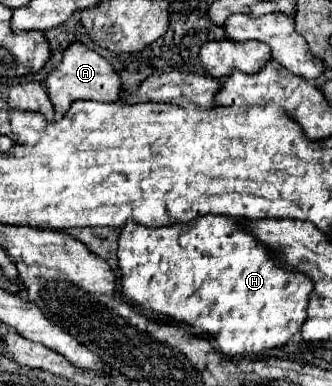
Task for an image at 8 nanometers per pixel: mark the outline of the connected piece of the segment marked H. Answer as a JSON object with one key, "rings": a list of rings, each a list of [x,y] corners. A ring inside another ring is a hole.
{"rings":[[[202,215],[190,223],[168,227],[144,227],[134,221],[126,223],[118,237],[118,267],[122,273],[120,293],[144,311],[162,313],[194,329],[200,327],[202,333],[216,341],[218,351],[226,357],[262,355],[262,351],[286,345],[306,319],[312,281],[302,273],[288,273],[276,267],[268,249],[238,225],[238,219],[234,221],[234,217],[224,215]]]}

